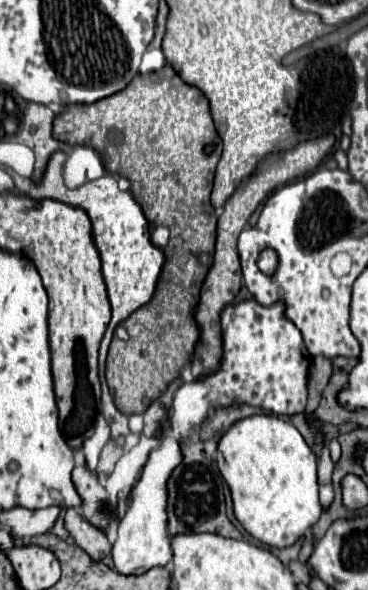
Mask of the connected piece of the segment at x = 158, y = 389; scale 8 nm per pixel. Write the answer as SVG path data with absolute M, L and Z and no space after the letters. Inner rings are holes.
M163 67L163 83L159 83L161 71L147 73L147 75L135 75L131 85L123 89L123 93L113 93L111 97L105 97L103 101L95 101L91 105L69 105L63 113L55 115L53 121L53 137L69 143L69 145L91 145L107 165L109 173L119 173L121 177L129 179L131 183L131 195L141 205L149 227L165 225L171 235L169 243L163 247L165 265L161 269L155 295L153 299L139 307L135 313L131 313L121 325L127 329L129 339L113 339L109 345L107 355L107 385L111 389L115 407L125 413L143 413L147 407L143 405L143 397L149 397L151 401L157 399L167 385L179 377L179 371L183 365L189 363L193 347L199 339L199 329L193 319L193 309L199 301L199 289L201 283L209 271L211 259L207 265L199 265L199 253L213 253L215 247L215 225L217 217L213 215L213 205L209 201L211 187L213 187L213 175L217 161L221 157L223 143L215 131L211 113L209 113L209 101L205 95L187 83L179 79L179 75L171 67Z

